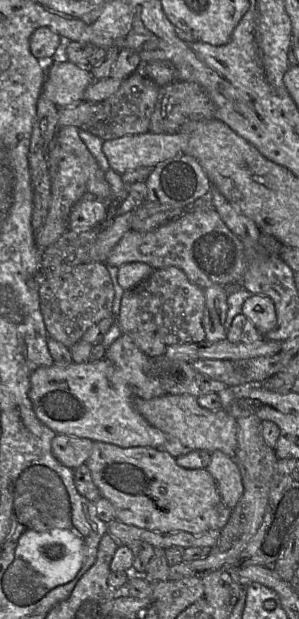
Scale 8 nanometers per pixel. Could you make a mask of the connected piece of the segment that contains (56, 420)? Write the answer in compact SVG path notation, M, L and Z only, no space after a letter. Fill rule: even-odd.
M107 357L81 364L72 361L66 366L54 363L50 367L36 369L31 375L30 399L36 414L58 434L89 438L93 441L109 441L122 447L144 445L162 447L166 439L165 434L135 410L133 397L133 393Z

